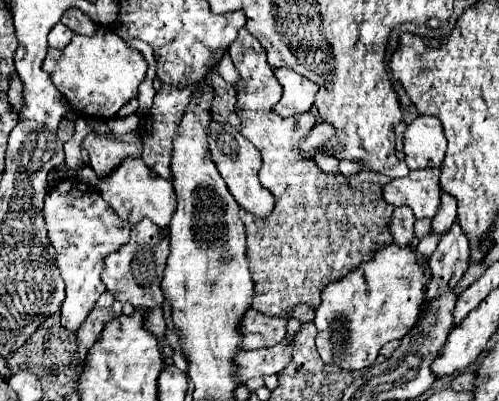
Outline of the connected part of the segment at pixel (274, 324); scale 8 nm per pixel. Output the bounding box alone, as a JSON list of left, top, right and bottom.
[242,308,286,350]

